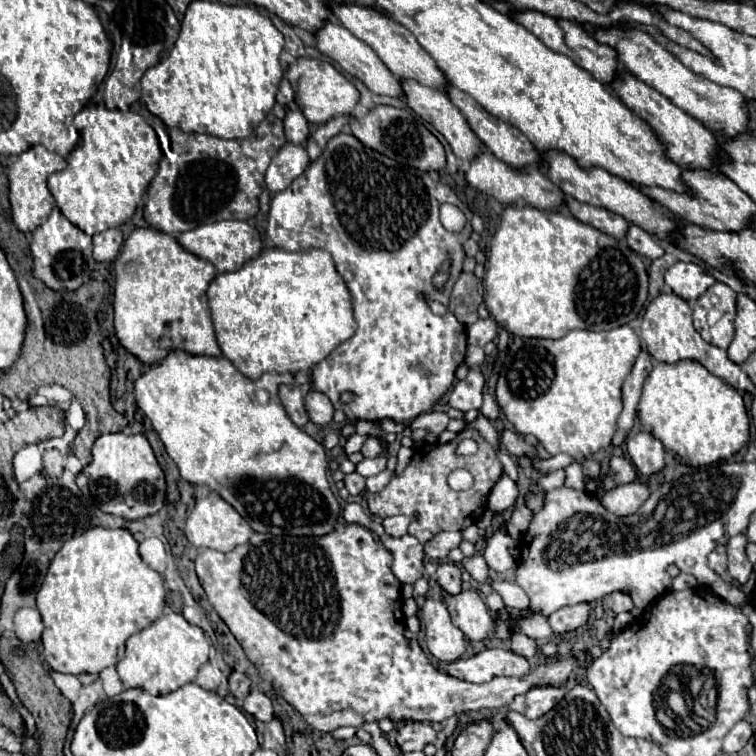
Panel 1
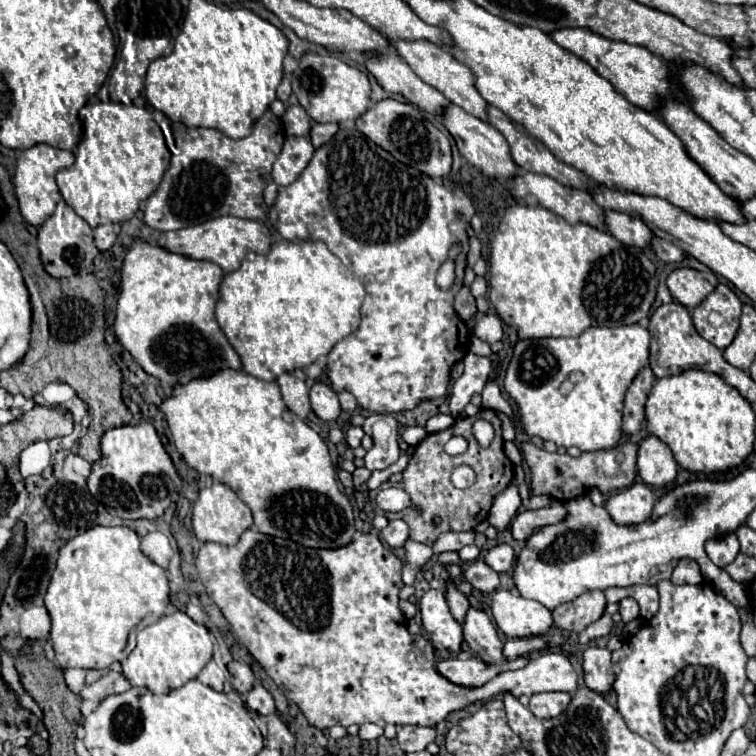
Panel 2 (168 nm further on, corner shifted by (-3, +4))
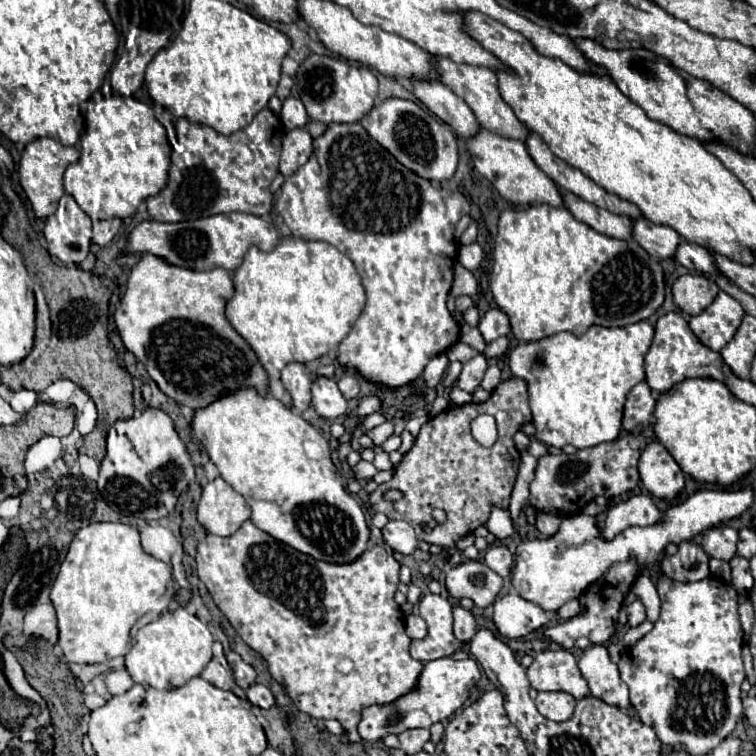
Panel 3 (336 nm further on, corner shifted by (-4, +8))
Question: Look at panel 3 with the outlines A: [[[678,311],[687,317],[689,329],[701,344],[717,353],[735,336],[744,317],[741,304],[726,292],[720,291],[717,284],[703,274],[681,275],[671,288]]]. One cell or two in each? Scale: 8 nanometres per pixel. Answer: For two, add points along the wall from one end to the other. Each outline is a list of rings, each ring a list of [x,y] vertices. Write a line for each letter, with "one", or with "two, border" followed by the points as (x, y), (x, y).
A: two, border (720, 291), (713, 301), (699, 313), (687, 318)

